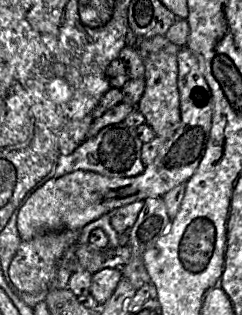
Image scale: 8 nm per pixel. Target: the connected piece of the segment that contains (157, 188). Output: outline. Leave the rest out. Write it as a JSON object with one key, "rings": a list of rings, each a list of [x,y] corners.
{"rings":[[[186,46],[180,47],[177,60],[181,123],[174,135],[165,141],[154,161],[134,177],[107,177],[76,170],[50,179],[34,191],[19,209],[17,230],[22,241],[63,229],[81,230],[86,224],[121,206],[151,197],[163,197],[192,177],[207,148],[213,97],[194,53]]]}

